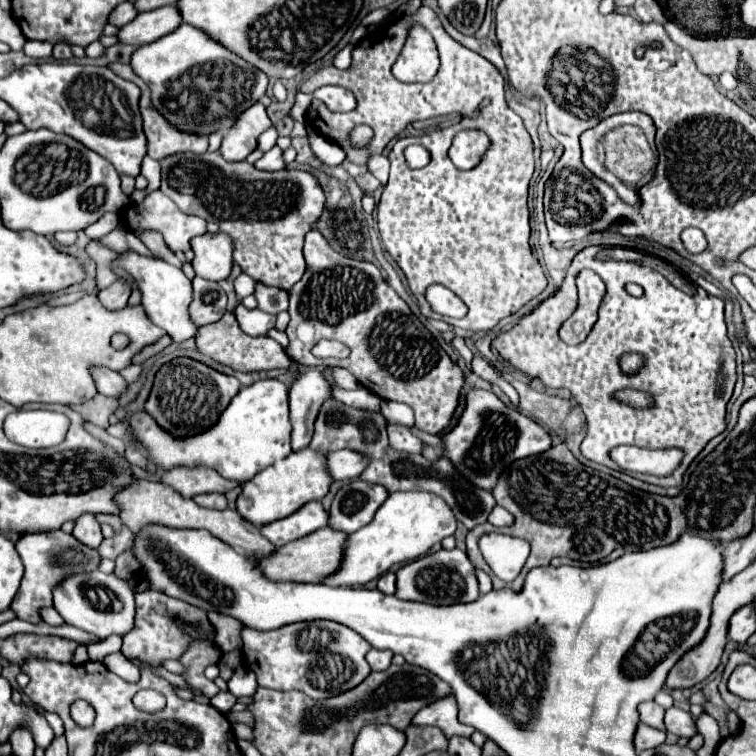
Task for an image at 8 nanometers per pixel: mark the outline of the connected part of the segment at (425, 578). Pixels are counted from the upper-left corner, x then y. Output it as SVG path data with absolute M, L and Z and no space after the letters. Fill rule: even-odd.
M441 549L437 553L425 555L423 559L411 561L397 571L397 597L407 601L421 601L431 605L453 605L471 603L479 597L479 587L475 581L475 569L469 557L459 549Z

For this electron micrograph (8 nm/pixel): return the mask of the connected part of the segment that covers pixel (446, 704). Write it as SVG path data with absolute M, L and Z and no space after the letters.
M451 695L441 697L439 701L429 703L427 707L423 707L415 717L413 717L415 725L437 725L439 729L445 731L447 737L453 735L463 735L463 737L471 737L471 733L475 731L469 725L459 723L457 719L457 701Z

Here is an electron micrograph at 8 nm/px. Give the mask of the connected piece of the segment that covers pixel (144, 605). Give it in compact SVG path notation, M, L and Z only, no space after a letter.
M157 591L135 593L135 601L137 601L135 627L123 637L121 648L121 652L129 659L140 658L149 666L157 667L165 659L177 659L177 657L181 657L181 653L185 653L195 639L189 637L179 627L177 619L181 619L181 623L185 623L185 625L193 625L193 627L197 625L205 633L215 633L215 627L209 623L205 609L193 607L193 605L189 605L185 601L167 597L167 595L157 593Z

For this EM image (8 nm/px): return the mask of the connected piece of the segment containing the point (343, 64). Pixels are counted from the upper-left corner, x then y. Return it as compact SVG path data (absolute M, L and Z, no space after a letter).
M347 45L347 47L343 48L337 55L335 55L335 59L333 59L333 65L337 67L337 69L349 69L349 65L351 65L351 51L353 51L353 45Z

